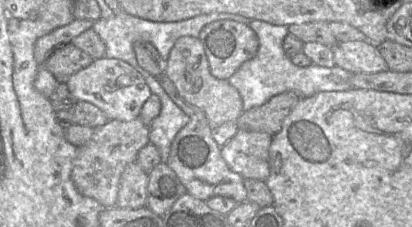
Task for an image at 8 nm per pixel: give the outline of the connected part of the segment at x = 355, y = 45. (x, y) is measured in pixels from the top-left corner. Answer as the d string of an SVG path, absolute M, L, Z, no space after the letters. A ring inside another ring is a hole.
M368 40L339 42L332 47L332 50L335 65L351 74L378 73L388 70L377 45Z

